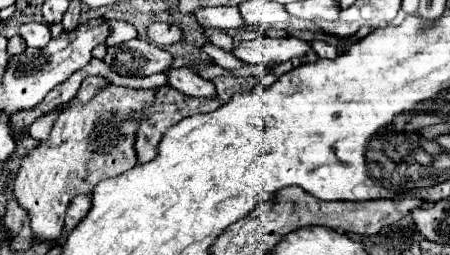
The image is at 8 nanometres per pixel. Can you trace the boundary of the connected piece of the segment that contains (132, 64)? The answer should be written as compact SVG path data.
M134 38L120 46L110 46L104 58L104 62L110 64L112 70L118 72L120 76L142 76L142 78L168 70L172 60L174 60L172 54L160 50L158 46L142 38Z

